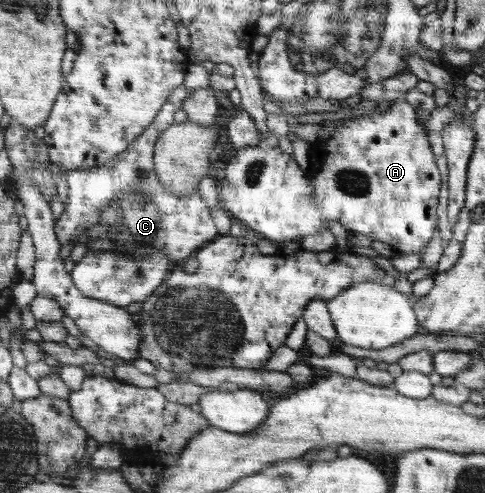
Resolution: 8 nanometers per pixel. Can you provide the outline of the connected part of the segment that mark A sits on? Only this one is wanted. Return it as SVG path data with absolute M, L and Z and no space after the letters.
M404 98L397 99L392 103L391 108L393 112L387 110L376 111L375 114L361 114L357 117L340 119L333 129L333 133L325 139L321 139L321 156L312 160L311 164L315 164L315 174L309 176L307 172L301 170L301 166L289 156L289 154L280 151L279 146L272 148L270 144L260 146L245 146L237 150L237 154L231 158L231 161L225 168L225 178L219 183L219 200L221 207L225 211L229 211L233 220L240 221L245 226L254 230L260 237L272 240L293 240L293 238L303 238L303 236L311 236L311 234L317 234L321 230L327 230L329 224L341 224L343 228L349 231L357 232L369 236L373 241L380 240L381 242L387 242L395 252L401 253L414 253L419 252L421 248L424 248L429 244L433 234L435 234L435 228L437 228L437 198L439 198L439 188L441 188L441 176L439 176L439 170L435 166L435 158L433 158L433 152L431 152L431 146L427 142L427 132L423 136L423 128L417 124L417 116L413 112L413 105L409 104Z

